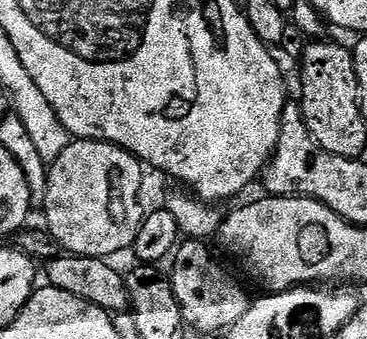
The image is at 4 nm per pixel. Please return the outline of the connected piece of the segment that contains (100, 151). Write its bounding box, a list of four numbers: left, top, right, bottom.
[43,141,143,260]

